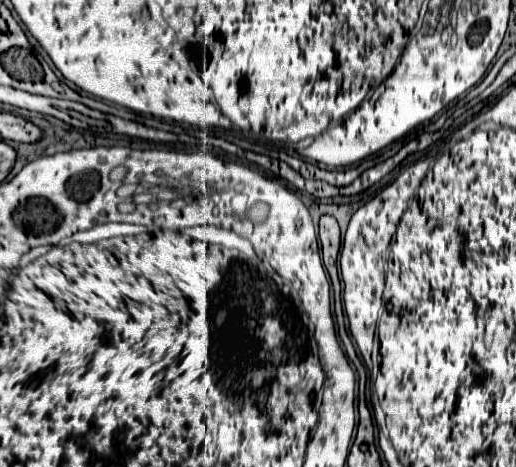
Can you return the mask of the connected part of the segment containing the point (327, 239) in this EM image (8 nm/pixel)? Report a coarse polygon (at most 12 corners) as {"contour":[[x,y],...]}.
{"contour":[[331,215],[319,221],[323,263],[337,279],[339,225]]}

